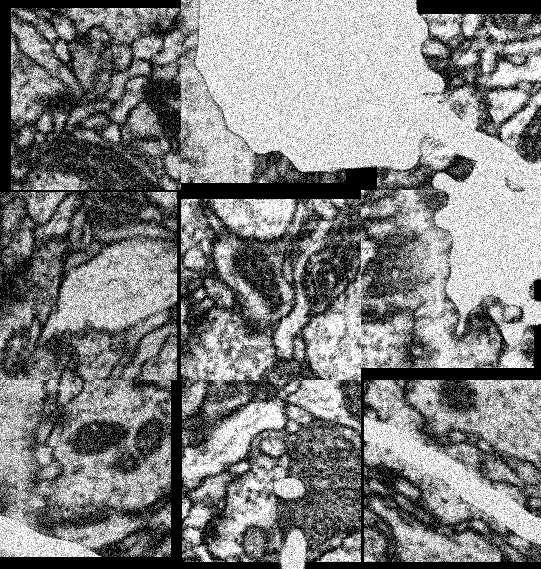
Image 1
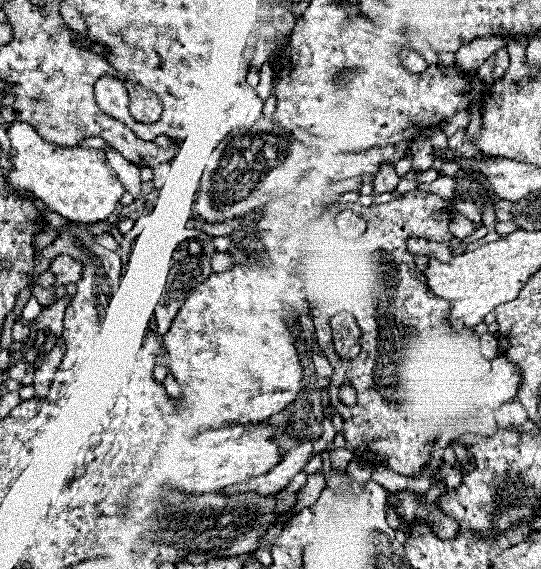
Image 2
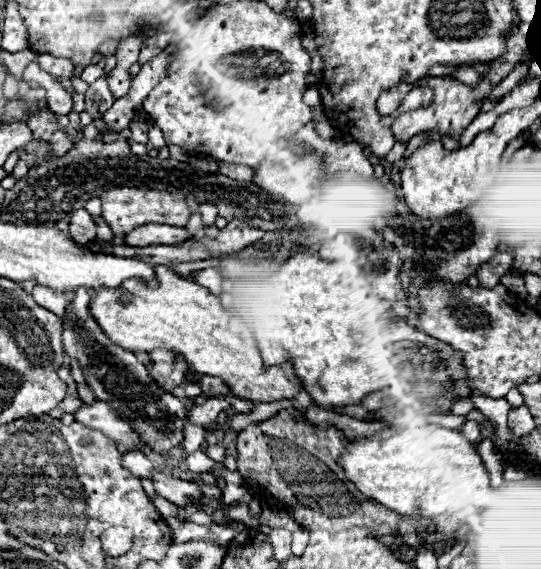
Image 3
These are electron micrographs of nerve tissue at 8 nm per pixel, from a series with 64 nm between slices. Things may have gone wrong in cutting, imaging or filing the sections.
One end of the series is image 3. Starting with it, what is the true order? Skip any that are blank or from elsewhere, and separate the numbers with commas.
3, 1, 2

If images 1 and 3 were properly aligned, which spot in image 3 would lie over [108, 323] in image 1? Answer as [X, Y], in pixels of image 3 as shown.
[430, 503]

